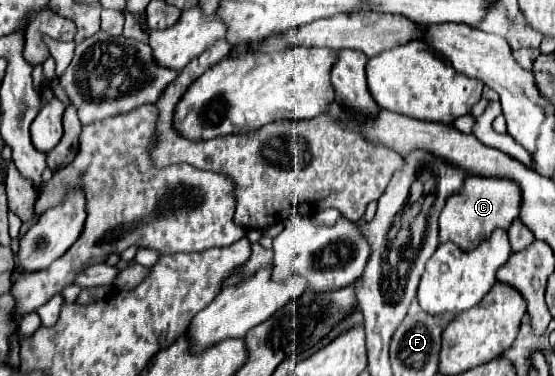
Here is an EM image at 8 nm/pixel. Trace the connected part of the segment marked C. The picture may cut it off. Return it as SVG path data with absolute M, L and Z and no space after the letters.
M469 175L463 189L451 195L439 215L439 241L451 241L463 251L473 251L493 229L509 229L513 219L519 215L521 191L509 179L489 179Z

